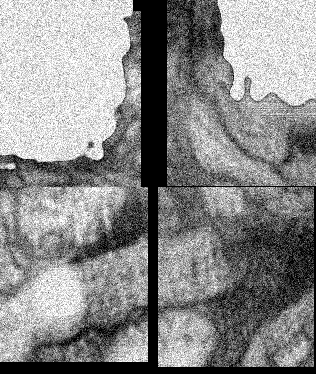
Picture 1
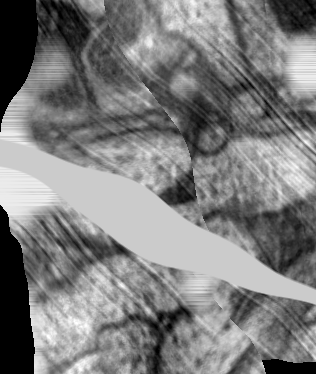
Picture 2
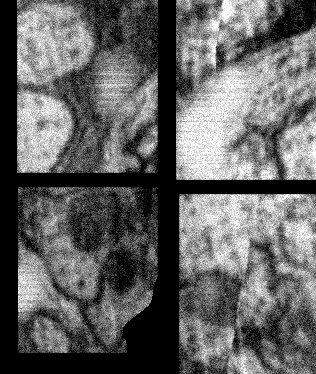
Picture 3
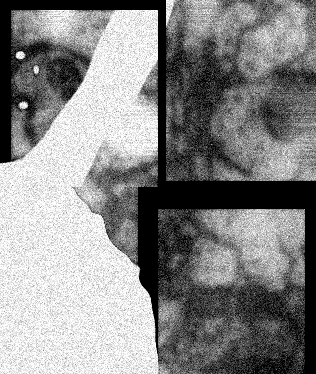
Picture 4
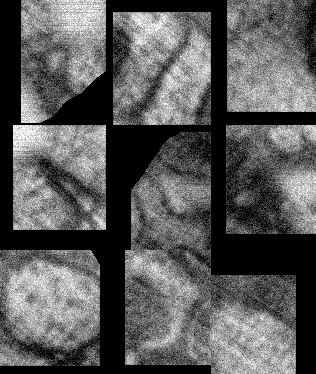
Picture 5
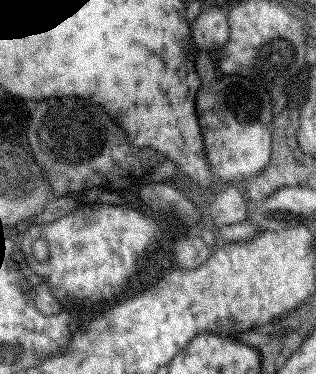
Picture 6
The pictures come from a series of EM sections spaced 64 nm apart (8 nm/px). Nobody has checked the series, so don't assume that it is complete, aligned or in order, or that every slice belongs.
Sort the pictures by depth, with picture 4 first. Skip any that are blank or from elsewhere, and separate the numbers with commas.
4, 1, 3, 5, 2, 6

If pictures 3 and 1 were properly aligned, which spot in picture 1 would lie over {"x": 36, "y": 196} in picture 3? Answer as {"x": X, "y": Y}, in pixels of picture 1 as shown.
{"x": 206, "y": 36}

